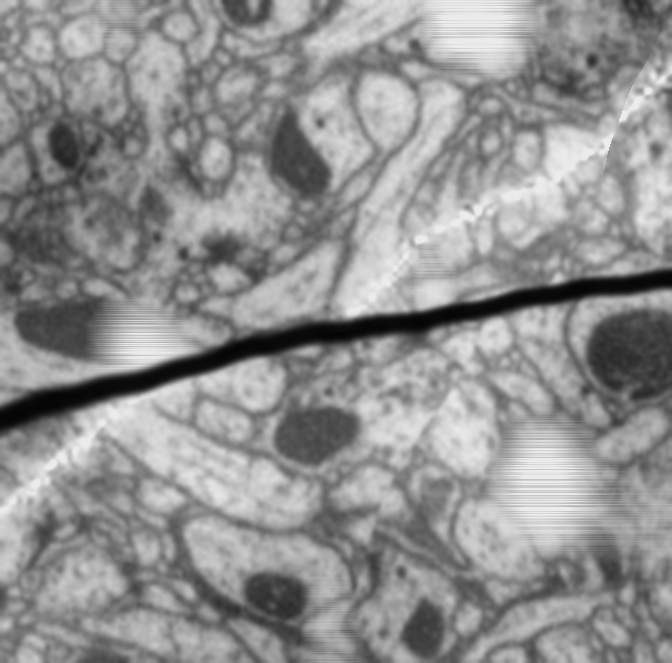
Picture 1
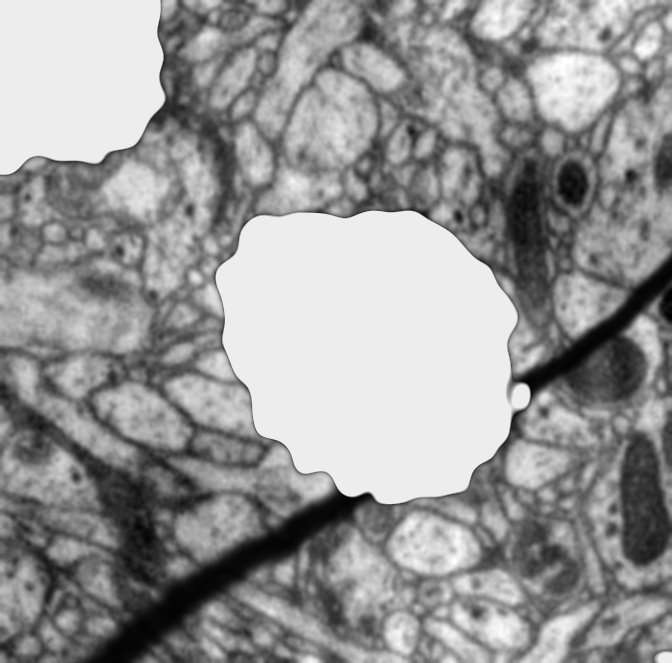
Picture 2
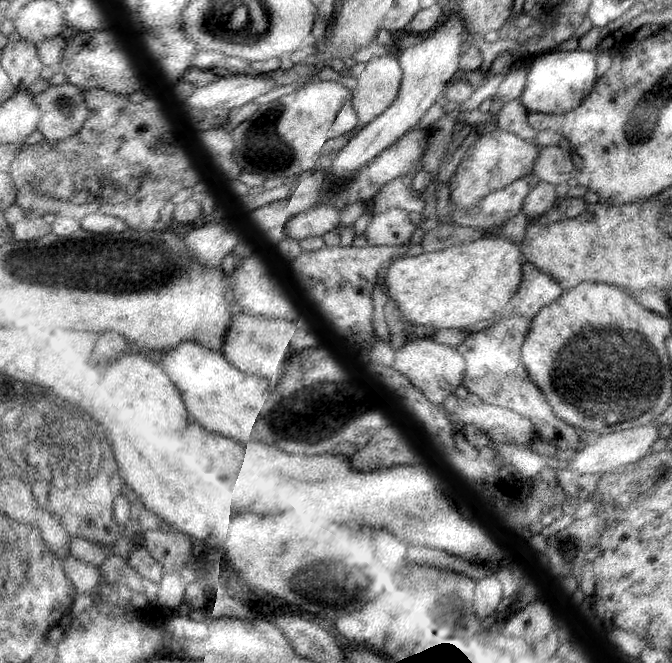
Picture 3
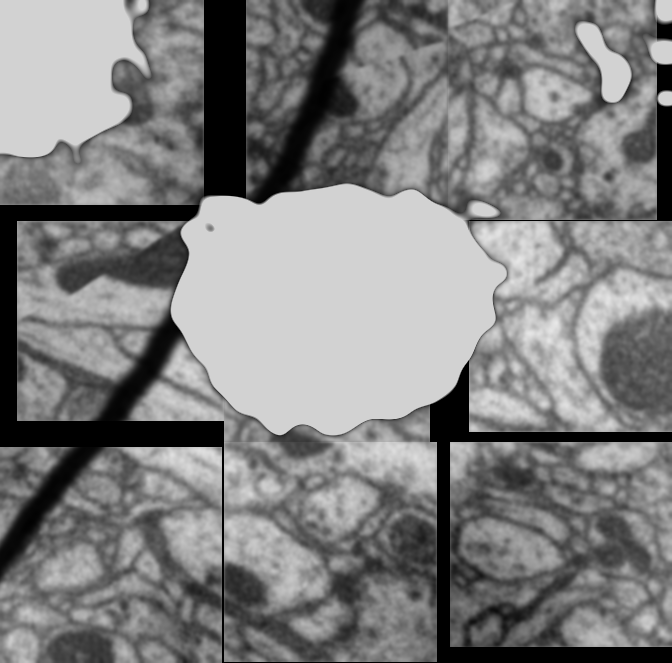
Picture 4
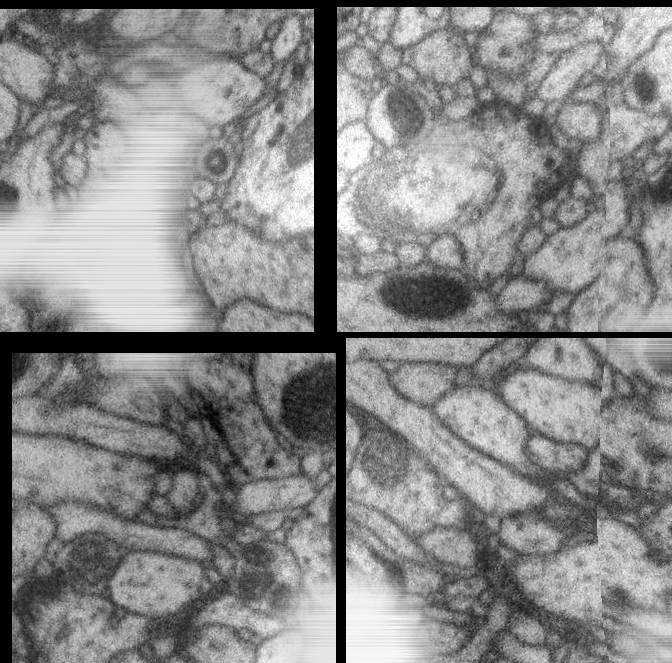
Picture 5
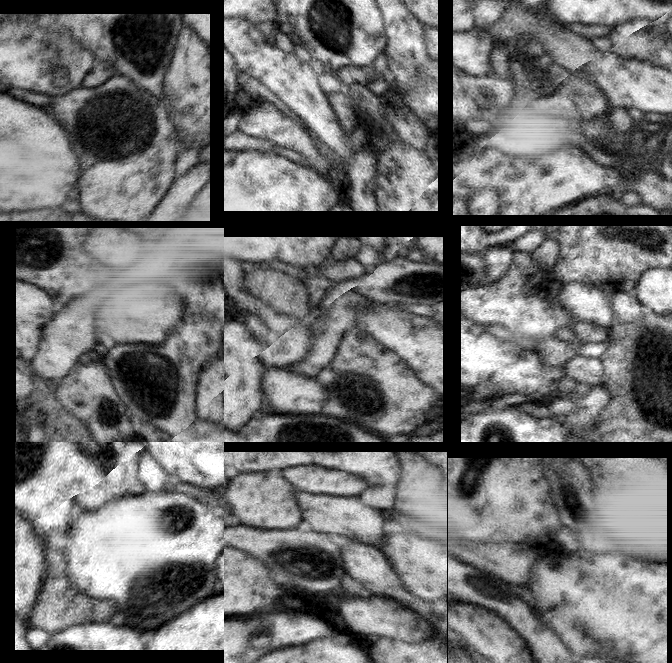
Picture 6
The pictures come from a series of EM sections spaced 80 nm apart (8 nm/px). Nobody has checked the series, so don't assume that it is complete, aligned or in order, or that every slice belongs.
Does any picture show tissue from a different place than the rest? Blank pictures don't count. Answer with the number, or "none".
6

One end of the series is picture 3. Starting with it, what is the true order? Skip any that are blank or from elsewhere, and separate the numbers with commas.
3, 1, 4, 5, 2

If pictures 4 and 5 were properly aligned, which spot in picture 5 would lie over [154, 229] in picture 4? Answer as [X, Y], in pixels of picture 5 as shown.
[453, 240]

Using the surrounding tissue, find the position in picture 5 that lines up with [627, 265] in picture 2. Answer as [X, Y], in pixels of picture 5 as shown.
[262, 217]

